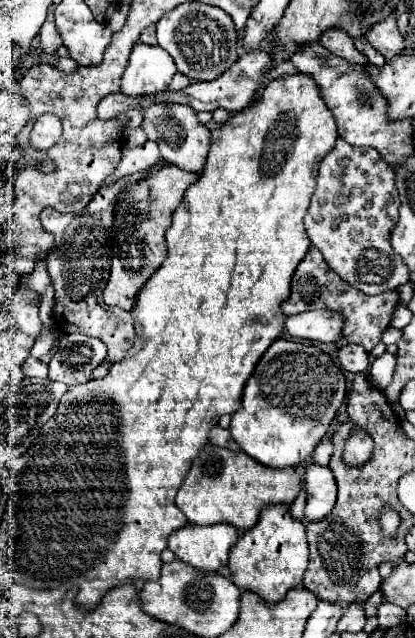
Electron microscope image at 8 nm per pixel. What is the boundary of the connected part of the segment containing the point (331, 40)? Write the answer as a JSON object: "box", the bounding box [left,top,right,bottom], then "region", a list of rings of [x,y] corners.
{"box":[320,30,368,66],"region":[[[328,30],[328,32],[324,32],[322,38],[320,38],[320,44],[322,44],[326,50],[330,50],[332,54],[344,58],[346,62],[360,64],[360,66],[366,66],[366,62],[368,62],[368,60],[364,58],[364,54],[356,50],[356,46],[354,46],[354,42],[350,40],[350,36],[344,34],[342,30]]]}

